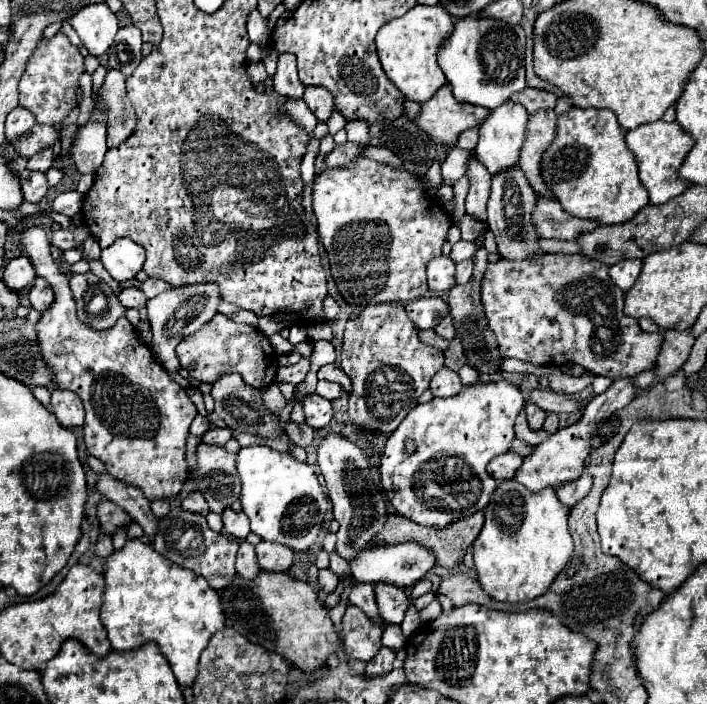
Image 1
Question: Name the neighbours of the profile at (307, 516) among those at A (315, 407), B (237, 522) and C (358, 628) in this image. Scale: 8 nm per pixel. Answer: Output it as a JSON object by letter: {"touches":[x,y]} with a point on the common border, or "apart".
{"A":"apart","B":{"touches":[248,519]},"C":"apart"}

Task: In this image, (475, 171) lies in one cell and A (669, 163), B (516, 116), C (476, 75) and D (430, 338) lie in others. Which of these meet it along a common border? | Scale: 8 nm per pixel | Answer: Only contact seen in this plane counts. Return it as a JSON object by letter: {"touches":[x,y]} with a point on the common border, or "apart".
{"A":"apart","B":{"touches":[483,164]},"C":"apart","D":"apart"}

